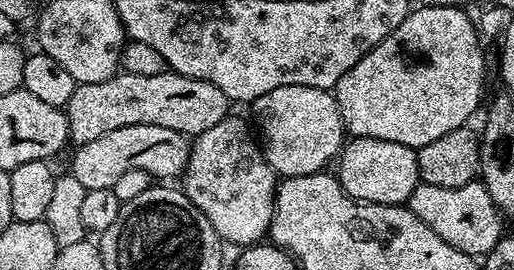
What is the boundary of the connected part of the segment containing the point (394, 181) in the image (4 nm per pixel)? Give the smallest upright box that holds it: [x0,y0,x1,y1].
[336,138,420,206]

